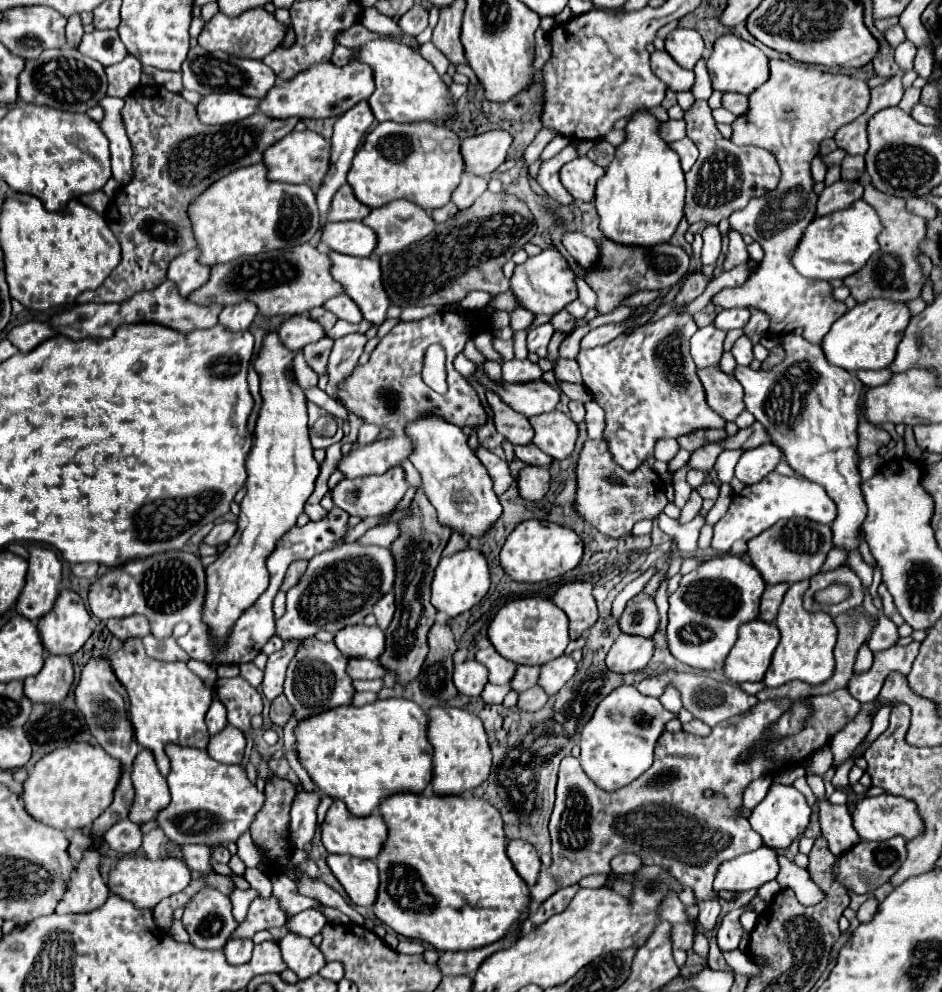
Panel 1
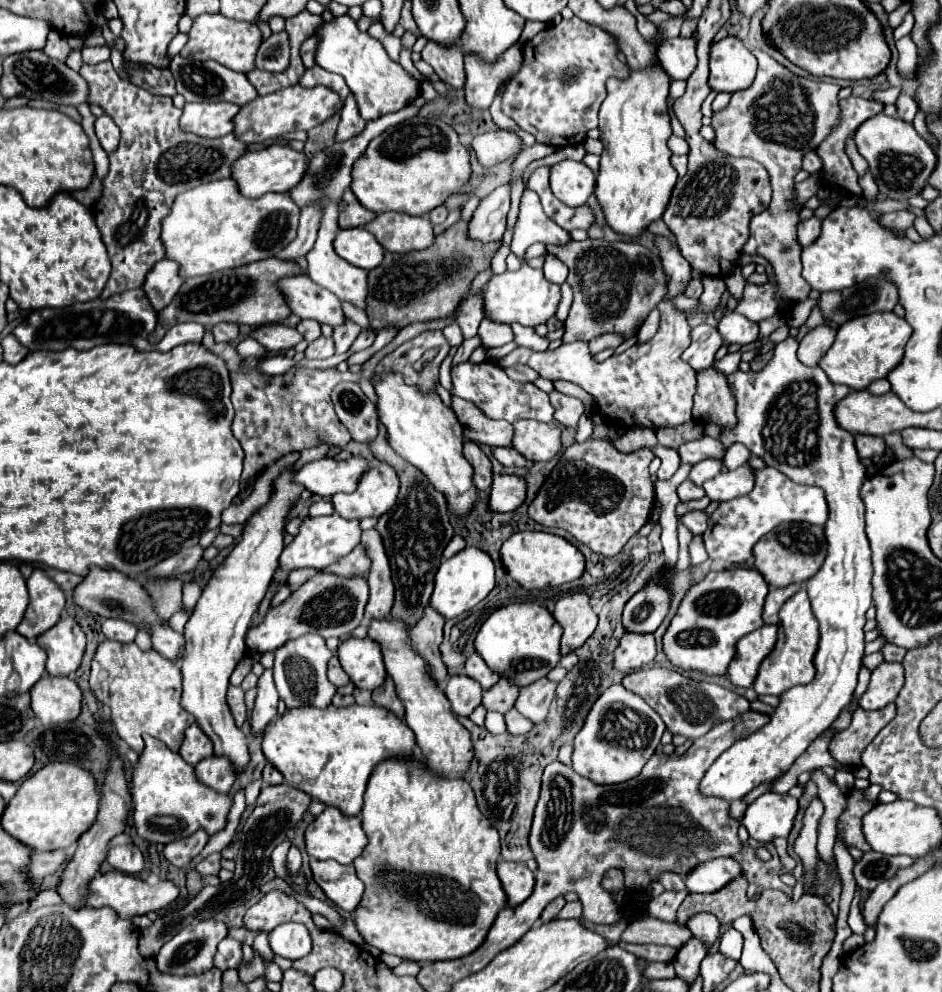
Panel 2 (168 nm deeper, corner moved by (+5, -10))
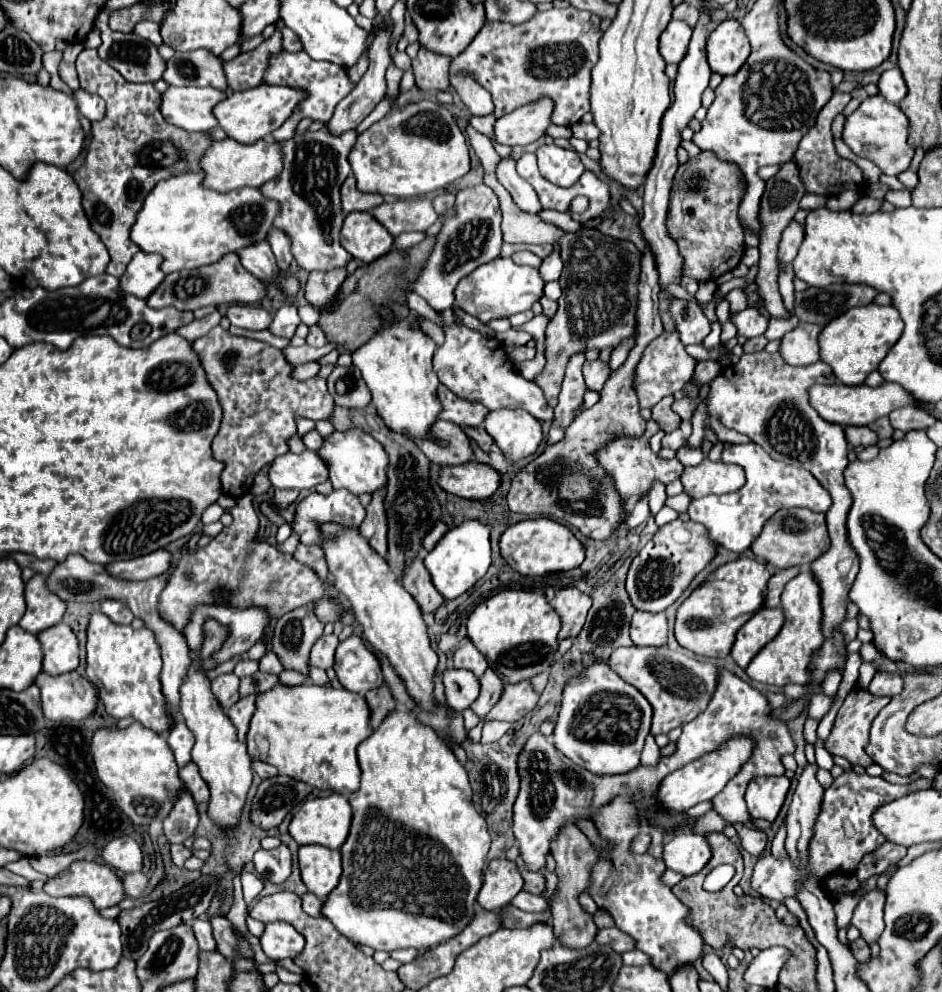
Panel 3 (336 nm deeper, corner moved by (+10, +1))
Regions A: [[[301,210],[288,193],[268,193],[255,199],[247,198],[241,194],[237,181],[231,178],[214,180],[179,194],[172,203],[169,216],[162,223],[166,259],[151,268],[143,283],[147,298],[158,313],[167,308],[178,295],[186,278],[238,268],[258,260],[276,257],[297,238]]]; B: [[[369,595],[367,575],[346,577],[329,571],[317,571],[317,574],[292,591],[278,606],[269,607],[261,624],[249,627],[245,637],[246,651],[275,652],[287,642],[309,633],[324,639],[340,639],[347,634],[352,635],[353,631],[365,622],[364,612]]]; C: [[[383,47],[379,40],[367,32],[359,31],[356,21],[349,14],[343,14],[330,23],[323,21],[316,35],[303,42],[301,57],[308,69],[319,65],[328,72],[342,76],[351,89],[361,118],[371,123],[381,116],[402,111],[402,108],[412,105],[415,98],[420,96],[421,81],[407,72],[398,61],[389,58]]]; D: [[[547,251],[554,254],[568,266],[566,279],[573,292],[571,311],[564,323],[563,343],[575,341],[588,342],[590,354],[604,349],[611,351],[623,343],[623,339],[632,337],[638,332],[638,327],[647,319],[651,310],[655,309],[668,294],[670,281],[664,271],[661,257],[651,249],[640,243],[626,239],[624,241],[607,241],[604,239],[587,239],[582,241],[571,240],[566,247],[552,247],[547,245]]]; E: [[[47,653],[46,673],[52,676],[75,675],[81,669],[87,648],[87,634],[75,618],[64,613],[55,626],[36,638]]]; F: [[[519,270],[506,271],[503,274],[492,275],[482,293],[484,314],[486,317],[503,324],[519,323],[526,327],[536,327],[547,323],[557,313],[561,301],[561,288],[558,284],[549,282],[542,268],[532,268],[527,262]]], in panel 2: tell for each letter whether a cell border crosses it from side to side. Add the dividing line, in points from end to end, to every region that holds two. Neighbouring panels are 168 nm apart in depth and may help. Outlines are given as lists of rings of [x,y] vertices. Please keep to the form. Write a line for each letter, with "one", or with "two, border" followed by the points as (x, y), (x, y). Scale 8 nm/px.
A: two, border (166, 259), (172, 259), (178, 264), (178, 273), (184, 279)
B: one
C: two, border (316, 35), (319, 40), (315, 51), (316, 64)
D: two, border (624, 338), (619, 332), (603, 332), (599, 335), (594, 335), (587, 341)
E: one
F: one

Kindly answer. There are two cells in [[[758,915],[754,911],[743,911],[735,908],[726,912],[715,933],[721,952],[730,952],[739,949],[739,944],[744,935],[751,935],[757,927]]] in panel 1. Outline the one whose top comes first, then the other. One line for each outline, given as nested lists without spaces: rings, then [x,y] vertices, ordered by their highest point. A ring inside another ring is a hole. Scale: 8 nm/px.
[[[735,908],[731,912],[726,912],[720,923],[720,927],[715,933],[718,946],[721,952],[730,952],[739,949],[739,944],[744,935],[750,935],[745,932],[740,926],[740,916],[743,914],[743,909]]]
[[[743,911],[743,914],[740,916],[739,922],[740,926],[745,932],[753,933],[754,927],[757,927],[758,915],[754,911]]]

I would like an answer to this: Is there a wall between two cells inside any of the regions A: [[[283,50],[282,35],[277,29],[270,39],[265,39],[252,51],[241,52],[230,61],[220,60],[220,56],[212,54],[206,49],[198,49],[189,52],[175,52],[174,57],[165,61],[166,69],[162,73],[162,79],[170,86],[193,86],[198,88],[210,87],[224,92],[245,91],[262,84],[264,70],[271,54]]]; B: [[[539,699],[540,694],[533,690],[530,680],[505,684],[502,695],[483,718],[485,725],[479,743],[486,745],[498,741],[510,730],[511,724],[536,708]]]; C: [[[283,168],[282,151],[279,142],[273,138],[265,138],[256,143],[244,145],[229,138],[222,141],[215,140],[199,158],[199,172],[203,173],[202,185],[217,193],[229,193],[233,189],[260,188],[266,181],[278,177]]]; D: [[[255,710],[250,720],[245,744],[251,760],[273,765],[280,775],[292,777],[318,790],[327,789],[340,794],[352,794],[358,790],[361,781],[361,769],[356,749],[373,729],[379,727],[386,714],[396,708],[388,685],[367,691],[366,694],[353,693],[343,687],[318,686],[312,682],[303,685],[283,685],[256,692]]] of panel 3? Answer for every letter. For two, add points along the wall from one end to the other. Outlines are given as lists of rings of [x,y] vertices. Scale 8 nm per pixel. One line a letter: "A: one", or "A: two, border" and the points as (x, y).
A: two, border (223, 61), (221, 69), (228, 90)
B: two, border (485, 722), (489, 720), (504, 720), (510, 724)
C: one
D: two, border (363, 694), (363, 699), (369, 710), (369, 726), (372, 729)

